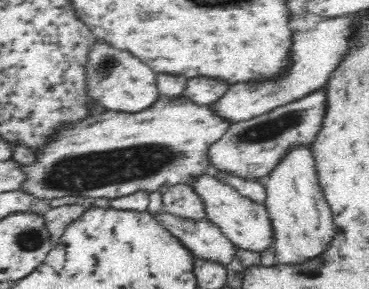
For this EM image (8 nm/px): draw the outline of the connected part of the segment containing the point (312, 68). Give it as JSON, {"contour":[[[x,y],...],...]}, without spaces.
{"contour":[[[348,17],[328,18],[314,28],[314,30],[298,32],[295,36],[295,62],[291,76],[286,81],[272,82],[272,84],[236,84],[220,96],[210,110],[216,116],[222,116],[228,124],[250,120],[270,112],[276,107],[300,100],[305,96],[323,90],[332,70],[347,49],[349,32]]]}

